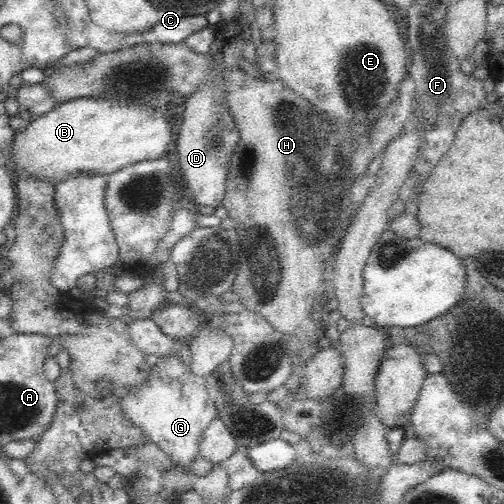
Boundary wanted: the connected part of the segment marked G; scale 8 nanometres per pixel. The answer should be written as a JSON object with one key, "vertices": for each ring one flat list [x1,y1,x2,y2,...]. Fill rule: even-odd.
{"vertices":[[187,344,180,352,160,359,152,370,152,376,146,380,146,384,134,396,126,396,120,401,124,415,143,430,148,441,160,447,174,465,186,467,186,469,191,469,192,462,200,458,200,442,203,432,211,420,217,417,214,401,206,389,206,377,195,376,194,372,191,372,190,364,191,353]]}

